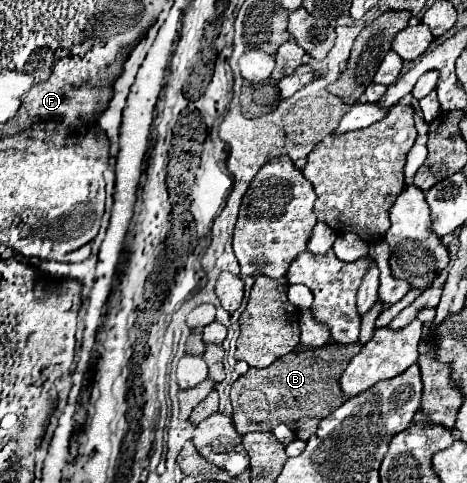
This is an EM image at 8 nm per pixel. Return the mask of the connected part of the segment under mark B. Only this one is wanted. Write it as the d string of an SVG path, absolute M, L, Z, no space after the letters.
M330 343L306 353L288 353L274 361L266 369L250 367L244 377L238 377L232 383L232 421L240 435L250 431L272 431L276 425L288 425L302 441L316 433L320 421L338 409L344 399L338 387L338 377L344 373L350 359L358 353L362 345L338 345Z

